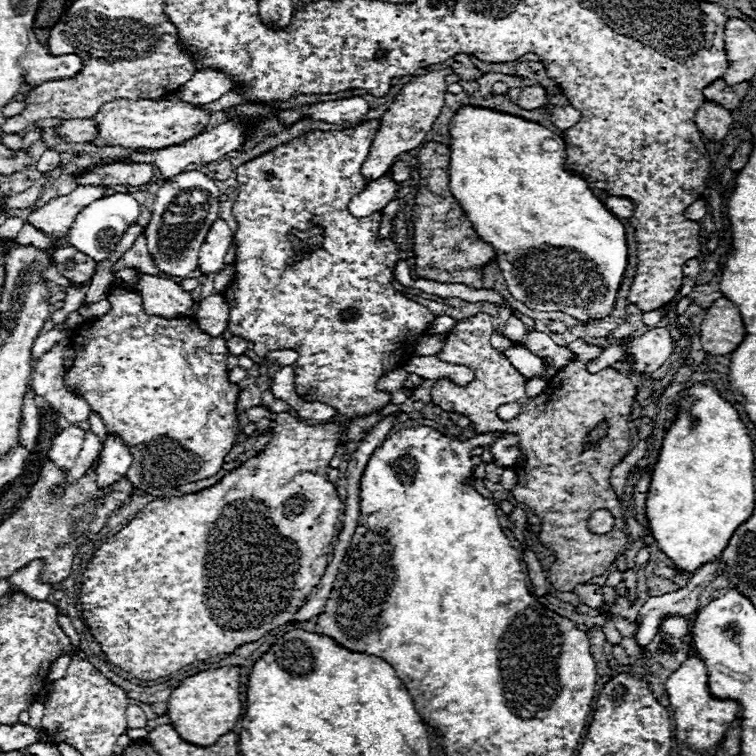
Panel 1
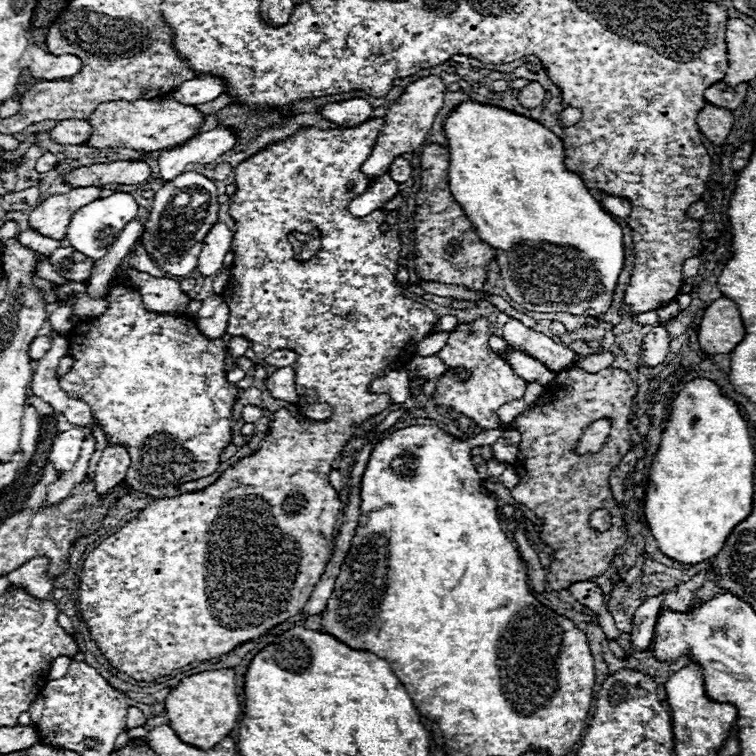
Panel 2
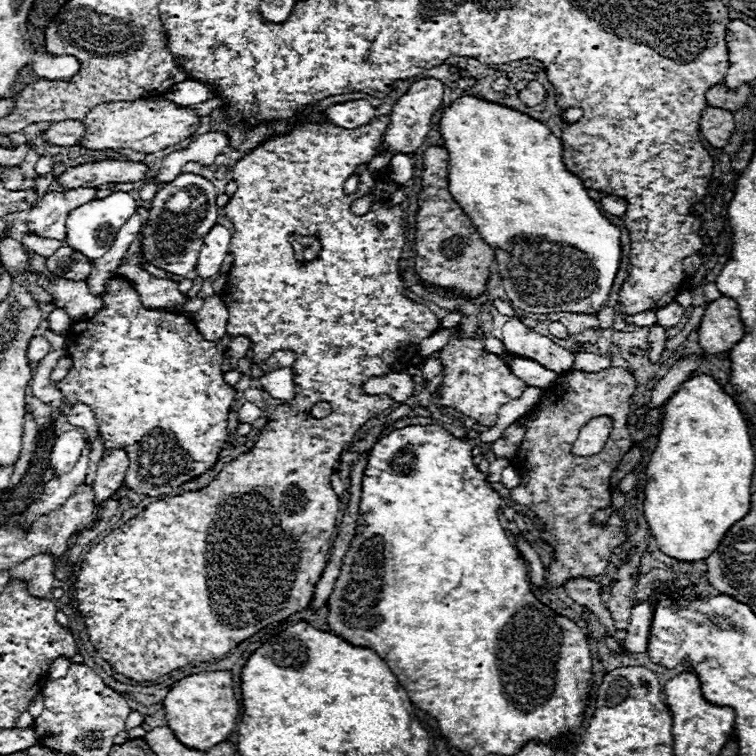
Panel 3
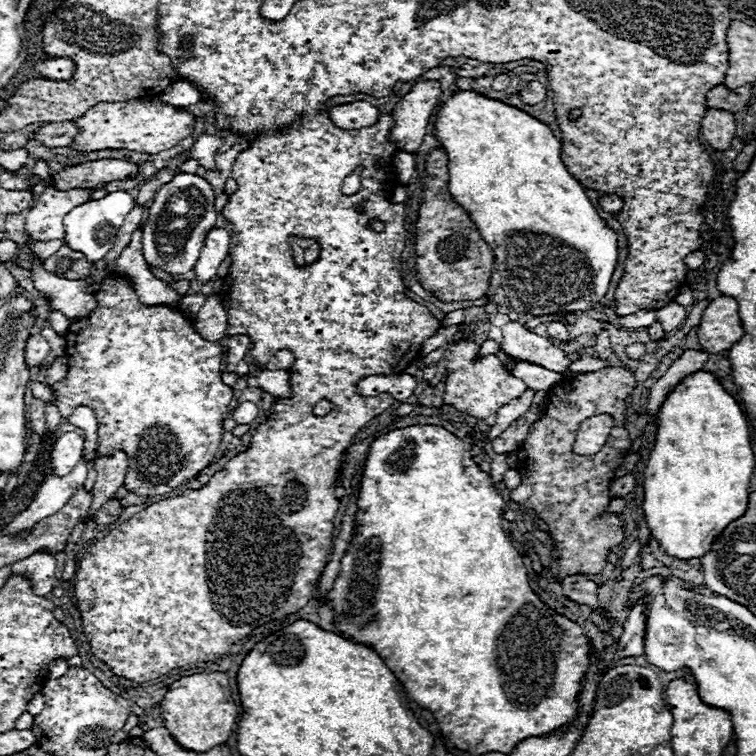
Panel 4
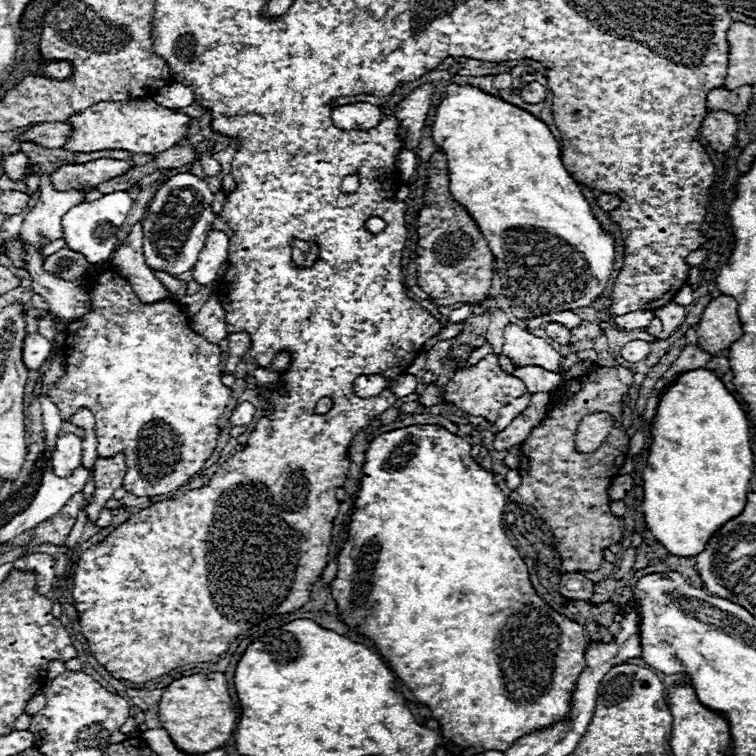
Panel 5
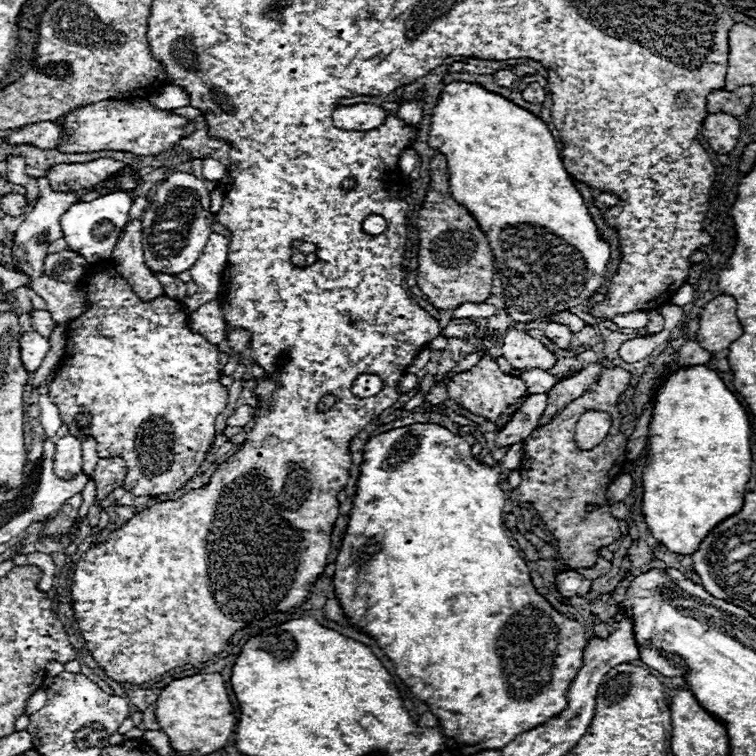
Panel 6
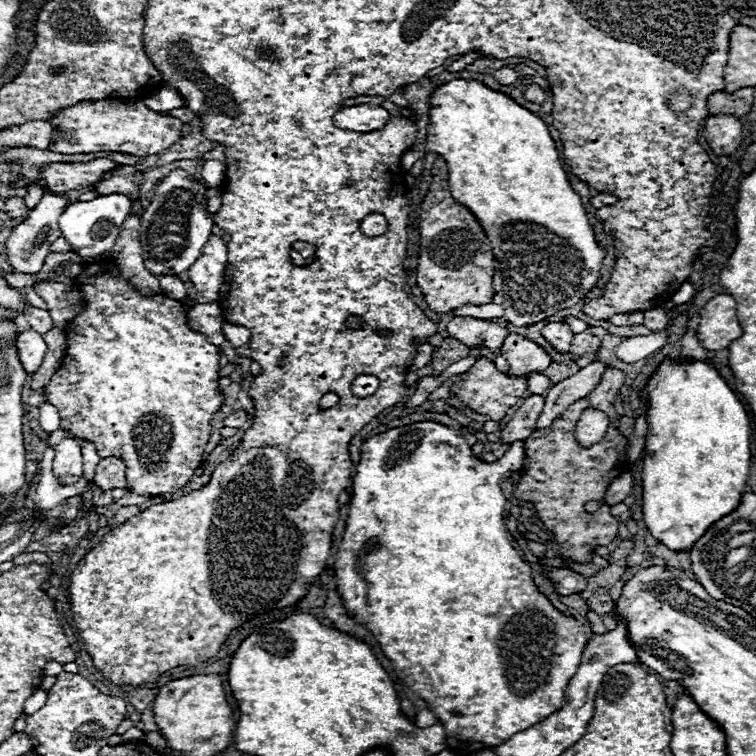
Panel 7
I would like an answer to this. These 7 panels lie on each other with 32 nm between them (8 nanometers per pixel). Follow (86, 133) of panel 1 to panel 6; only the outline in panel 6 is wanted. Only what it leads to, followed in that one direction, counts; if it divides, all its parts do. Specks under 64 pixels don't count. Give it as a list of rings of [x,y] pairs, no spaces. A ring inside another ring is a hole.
[[[36,122],[36,124],[26,124],[24,128],[18,128],[18,130],[8,130],[4,138],[8,144],[16,144],[16,146],[30,144],[30,146],[48,150],[48,148],[56,148],[62,132],[64,132],[62,126],[54,122]]]

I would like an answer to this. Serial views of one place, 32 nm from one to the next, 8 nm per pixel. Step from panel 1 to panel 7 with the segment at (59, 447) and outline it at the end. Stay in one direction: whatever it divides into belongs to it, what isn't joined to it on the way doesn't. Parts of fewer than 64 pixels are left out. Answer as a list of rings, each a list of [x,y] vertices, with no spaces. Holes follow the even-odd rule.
[[[66,438],[56,446],[52,472],[58,478],[58,482],[64,486],[80,480],[80,476],[82,476],[82,450],[80,450],[78,442],[74,442],[72,438]]]

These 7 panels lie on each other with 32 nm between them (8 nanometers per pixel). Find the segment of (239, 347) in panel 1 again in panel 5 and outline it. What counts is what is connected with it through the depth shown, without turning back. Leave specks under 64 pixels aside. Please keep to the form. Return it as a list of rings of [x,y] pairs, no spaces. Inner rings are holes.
[[[234,332],[228,336],[228,348],[230,348],[230,356],[228,356],[224,374],[232,374],[236,370],[236,364],[242,360],[244,352],[250,348],[250,338],[246,336],[246,332]]]

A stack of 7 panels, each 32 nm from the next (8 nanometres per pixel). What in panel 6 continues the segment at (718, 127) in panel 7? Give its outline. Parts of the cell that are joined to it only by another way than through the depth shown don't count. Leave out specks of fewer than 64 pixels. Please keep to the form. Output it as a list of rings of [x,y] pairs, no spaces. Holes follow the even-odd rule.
[[[718,112],[708,114],[702,124],[702,134],[716,154],[730,154],[740,138],[740,124],[734,116]]]

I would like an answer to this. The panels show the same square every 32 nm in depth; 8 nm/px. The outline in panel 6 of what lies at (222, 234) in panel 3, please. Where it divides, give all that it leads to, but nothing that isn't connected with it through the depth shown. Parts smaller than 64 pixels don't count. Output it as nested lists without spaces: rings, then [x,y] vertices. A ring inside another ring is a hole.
[[[210,234],[200,258],[190,268],[192,282],[198,286],[198,292],[186,300],[182,300],[182,306],[188,312],[196,310],[200,304],[206,304],[208,300],[218,298],[220,282],[222,282],[222,270],[228,260],[228,240],[222,234]]]

